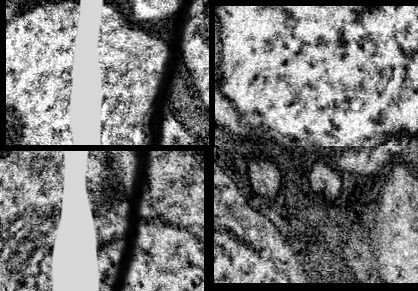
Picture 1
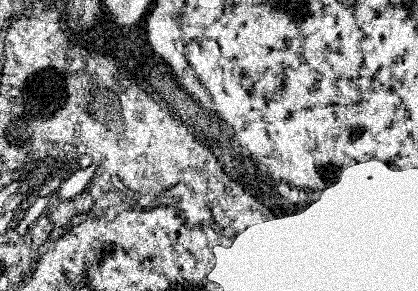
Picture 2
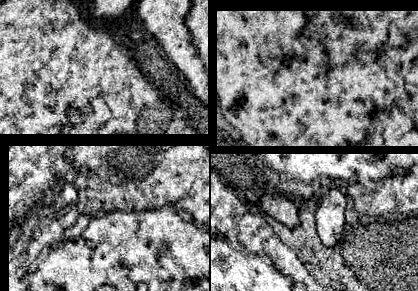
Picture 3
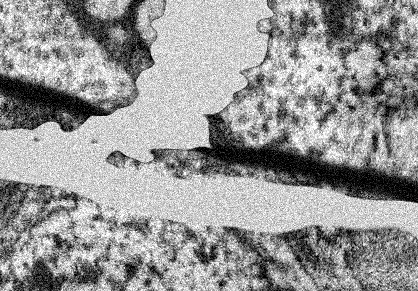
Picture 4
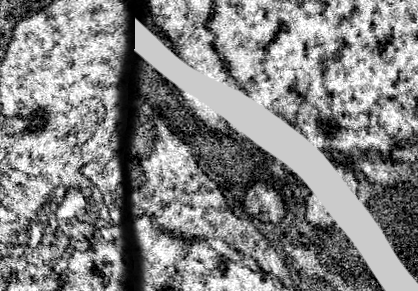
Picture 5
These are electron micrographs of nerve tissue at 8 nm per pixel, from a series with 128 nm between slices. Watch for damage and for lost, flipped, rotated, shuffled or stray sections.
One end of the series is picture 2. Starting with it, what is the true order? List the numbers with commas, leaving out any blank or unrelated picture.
2, 4, 3, 5, 1

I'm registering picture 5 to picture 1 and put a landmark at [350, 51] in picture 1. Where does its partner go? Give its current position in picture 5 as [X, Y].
[358, 37]

